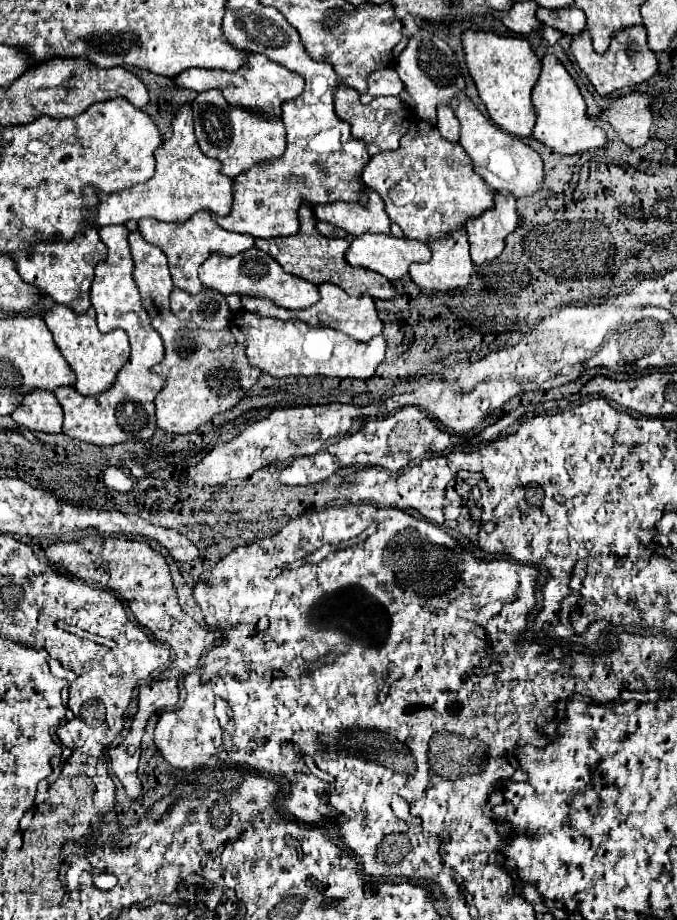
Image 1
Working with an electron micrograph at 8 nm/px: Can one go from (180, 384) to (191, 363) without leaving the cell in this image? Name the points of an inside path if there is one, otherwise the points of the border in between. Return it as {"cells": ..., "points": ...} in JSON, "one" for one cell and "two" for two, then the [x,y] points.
{"cells":"one","points":[[188,376]]}

